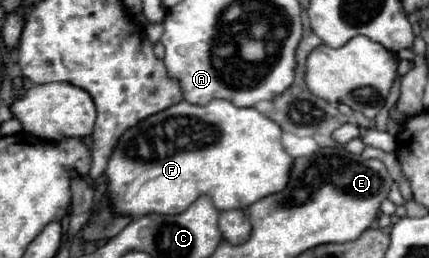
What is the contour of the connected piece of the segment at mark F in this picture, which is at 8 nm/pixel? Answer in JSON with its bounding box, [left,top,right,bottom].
[105,99,293,217]

